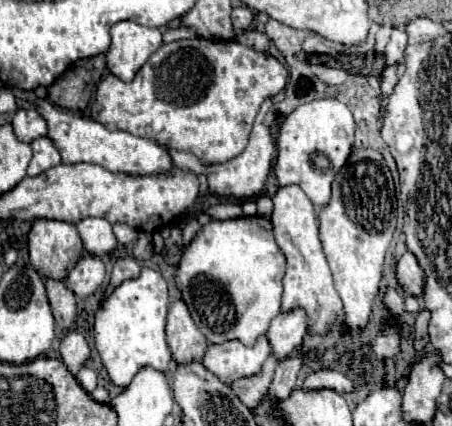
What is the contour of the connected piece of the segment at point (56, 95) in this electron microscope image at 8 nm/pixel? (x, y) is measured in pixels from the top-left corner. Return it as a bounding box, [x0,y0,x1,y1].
[49,53,103,111]

